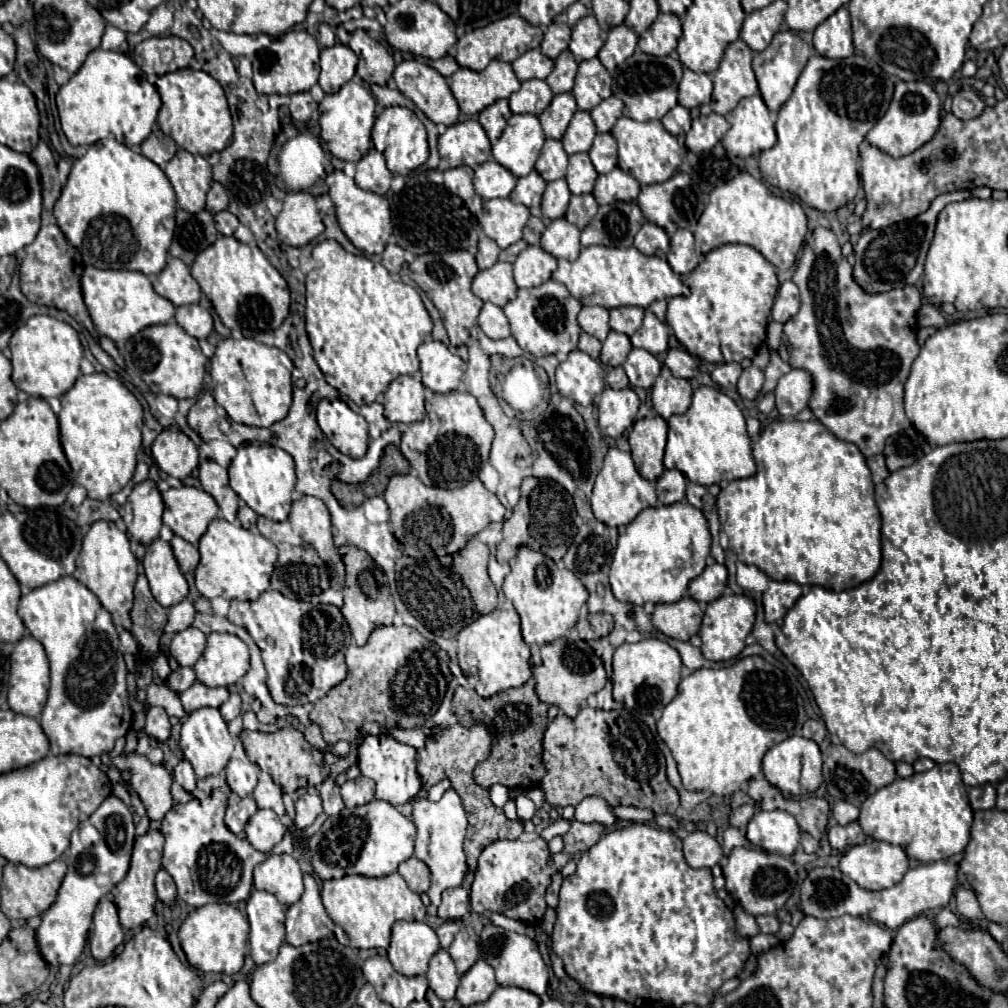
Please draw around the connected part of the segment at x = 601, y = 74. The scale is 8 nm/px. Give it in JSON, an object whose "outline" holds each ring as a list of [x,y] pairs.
{"outline":[[[597,58],[579,64],[573,96],[579,110],[591,110],[611,96],[611,76]]]}

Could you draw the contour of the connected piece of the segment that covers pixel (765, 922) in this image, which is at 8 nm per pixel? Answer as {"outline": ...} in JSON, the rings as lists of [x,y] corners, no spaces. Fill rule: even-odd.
{"outline":[[[765,914],[765,916],[757,916],[757,926],[759,926],[759,932],[761,934],[775,934],[779,928],[777,928],[777,916],[773,914]]]}

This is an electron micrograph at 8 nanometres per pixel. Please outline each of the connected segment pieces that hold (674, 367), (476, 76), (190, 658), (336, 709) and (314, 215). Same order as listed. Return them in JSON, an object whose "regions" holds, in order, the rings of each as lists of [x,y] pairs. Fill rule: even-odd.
{"regions":[[[[683,348],[677,350],[669,350],[667,358],[665,358],[665,366],[673,372],[673,376],[677,378],[695,378],[699,374],[699,362],[693,354],[689,354]]],[[[491,60],[483,72],[459,68],[451,76],[451,92],[459,102],[463,114],[479,114],[495,100],[509,98],[517,92],[521,82],[517,80],[509,62]]],[[[193,626],[175,634],[169,646],[169,654],[181,666],[193,666],[205,650],[205,634]]],[[[411,626],[375,628],[365,646],[349,646],[345,652],[349,668],[347,678],[315,702],[309,720],[321,728],[327,744],[355,740],[359,726],[369,720],[385,726],[423,726],[439,710],[447,692],[447,680],[439,670],[437,650],[435,642],[429,642]]],[[[287,192],[283,210],[275,220],[279,240],[289,246],[305,246],[323,232],[315,198],[307,192]]]]}

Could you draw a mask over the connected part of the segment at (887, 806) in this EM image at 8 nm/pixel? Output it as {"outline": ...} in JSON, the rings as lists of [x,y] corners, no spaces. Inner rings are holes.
{"outline":[[[935,764],[931,770],[897,778],[893,784],[879,788],[861,804],[859,826],[875,840],[901,846],[907,856],[919,862],[935,862],[955,856],[969,842],[973,810],[967,798],[967,786],[961,780],[957,764]]]}

